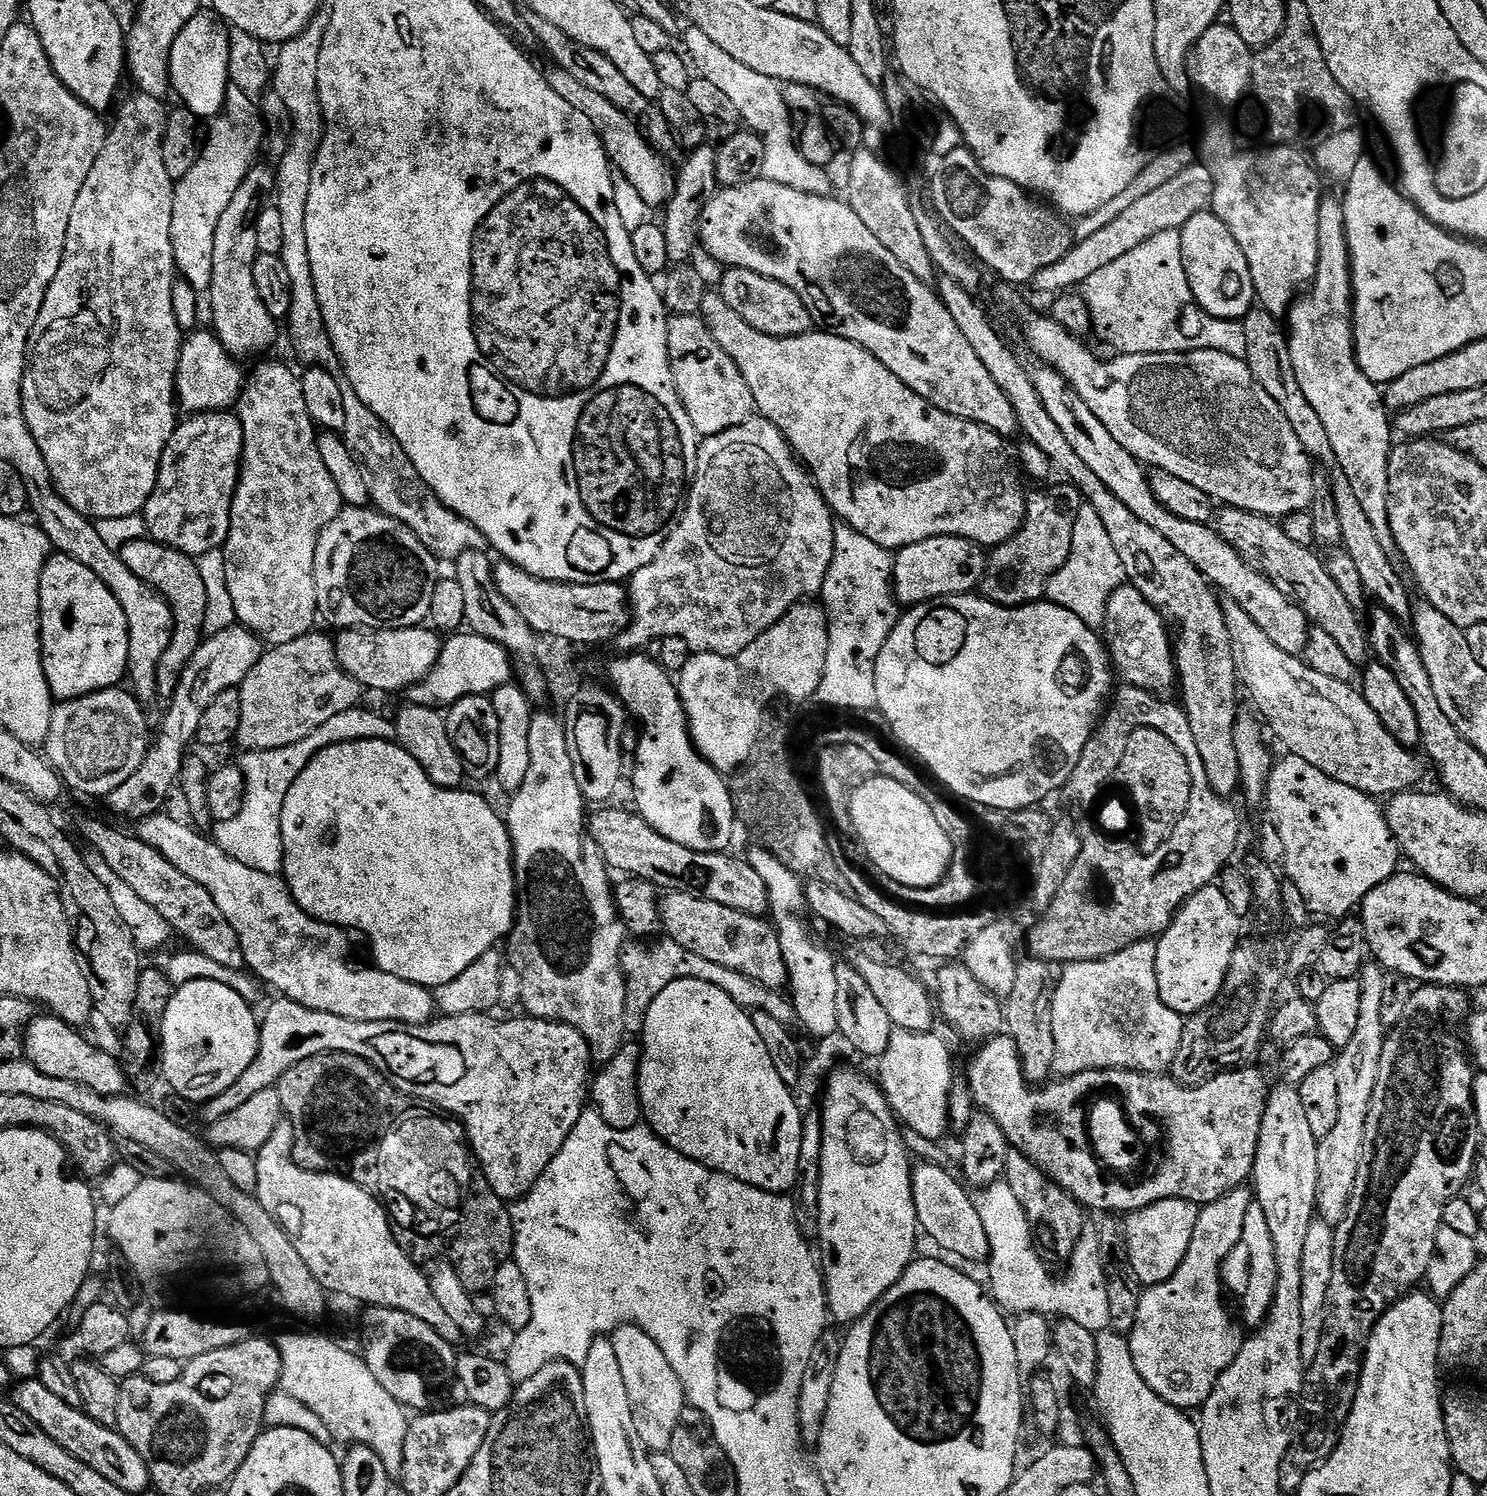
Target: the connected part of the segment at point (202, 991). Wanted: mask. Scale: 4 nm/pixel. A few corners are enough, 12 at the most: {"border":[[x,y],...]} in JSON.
{"border":[[186,982],[158,1035],[175,1095],[212,1100],[246,1074],[260,1020],[230,986]]}

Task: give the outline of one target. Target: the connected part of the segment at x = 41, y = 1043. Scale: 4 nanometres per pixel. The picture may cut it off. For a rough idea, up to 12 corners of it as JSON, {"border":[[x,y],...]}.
{"border":[[40,1014],[24,1033],[28,1063],[103,1096],[119,1096],[119,1059]]}

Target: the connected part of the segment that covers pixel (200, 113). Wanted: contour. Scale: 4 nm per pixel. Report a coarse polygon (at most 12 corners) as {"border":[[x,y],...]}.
{"border":[[202,10],[171,51],[171,89],[200,120],[223,112],[227,25]]}

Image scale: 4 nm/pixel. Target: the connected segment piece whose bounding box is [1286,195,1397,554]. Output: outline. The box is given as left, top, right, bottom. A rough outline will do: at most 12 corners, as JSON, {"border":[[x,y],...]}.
{"border":[[1344,205],[1286,313],[1290,362],[1382,550],[1394,428],[1356,361]]}

